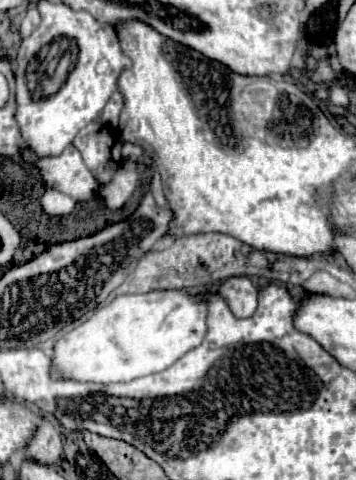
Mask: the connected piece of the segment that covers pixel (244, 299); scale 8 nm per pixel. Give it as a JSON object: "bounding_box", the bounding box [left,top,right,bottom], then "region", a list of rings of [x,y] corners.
{"bounding_box":[218,277,256,317],"region":[[[248,277],[226,279],[218,293],[226,299],[236,317],[250,317],[256,311],[256,287]]]}

